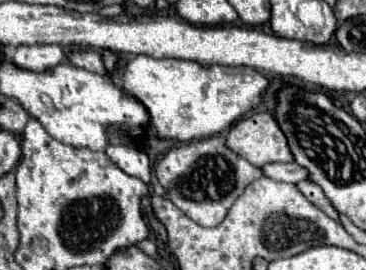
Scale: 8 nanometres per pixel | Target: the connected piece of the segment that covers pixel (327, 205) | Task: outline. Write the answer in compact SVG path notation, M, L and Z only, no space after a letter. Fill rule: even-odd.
M300 181L300 183L296 183L296 187L300 189L300 193L302 193L312 205L316 205L318 209L322 209L330 219L340 221L340 215L336 213L336 209L332 207L332 203L326 199L326 195L322 193L322 189L320 189L316 183L312 183L312 181Z

